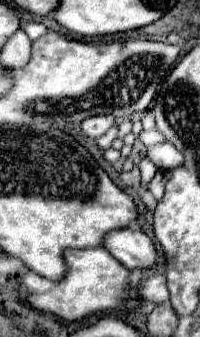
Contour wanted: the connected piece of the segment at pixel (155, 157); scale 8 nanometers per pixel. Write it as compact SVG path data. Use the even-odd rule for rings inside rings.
M162 142L162 144L148 148L146 158L156 168L164 168L164 170L170 170L170 168L176 168L176 166L182 164L182 154L170 142Z

